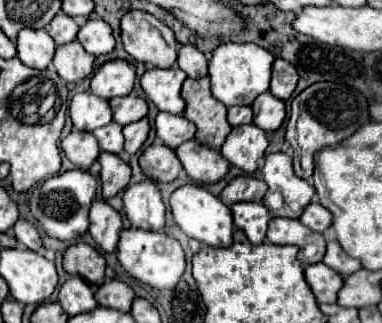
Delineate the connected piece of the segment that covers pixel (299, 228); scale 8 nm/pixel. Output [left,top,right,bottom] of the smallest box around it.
[267,217,325,265]

